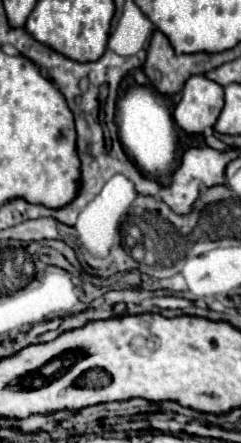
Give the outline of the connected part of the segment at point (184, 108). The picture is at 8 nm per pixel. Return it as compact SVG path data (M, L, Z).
M192 76L184 84L182 100L174 110L174 120L188 134L202 134L206 128L214 128L222 108L224 94L220 84L206 76Z

